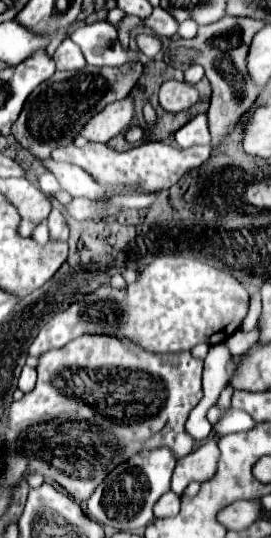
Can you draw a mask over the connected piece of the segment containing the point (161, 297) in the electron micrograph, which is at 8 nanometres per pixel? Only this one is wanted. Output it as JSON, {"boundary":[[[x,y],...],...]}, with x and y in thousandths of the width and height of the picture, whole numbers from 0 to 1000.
{"boundary":[[[668,474],[579,478],[513,504],[498,526],[454,537],[410,530],[358,533],[306,559],[262,563],[240,578],[196,586],[129,626],[107,660],[144,664],[188,645],[232,645],[299,623],[476,630],[550,656],[705,652],[734,638],[801,641],[845,630],[889,608],[911,578],[919,545],[852,507]]]}

